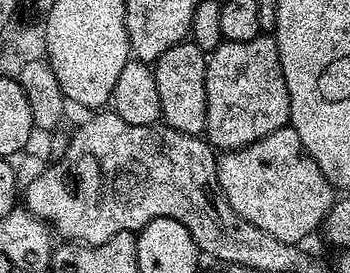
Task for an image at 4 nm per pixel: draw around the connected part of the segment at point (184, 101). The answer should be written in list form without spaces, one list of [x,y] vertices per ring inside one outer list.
[[[190,40],[177,44],[153,63],[157,93],[161,95],[162,121],[182,134],[202,135],[207,128],[205,72],[207,54]]]

